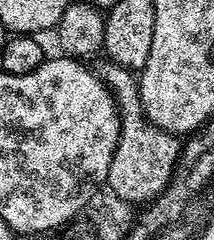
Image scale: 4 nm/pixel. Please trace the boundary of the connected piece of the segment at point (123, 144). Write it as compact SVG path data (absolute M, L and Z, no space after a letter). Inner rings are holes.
M103 62L102 68L97 68L96 74L103 83L109 87L114 98L118 100L118 113L122 116L122 132L118 138L116 149L110 158L108 165L108 177L105 186L110 187L109 194L124 201L139 205L149 205L159 194L167 189L171 184L171 179L180 162L180 156L184 151L183 140L170 131L162 131L153 125L142 125L138 131L138 119L140 123L140 104L138 102L138 81L139 76L129 67L121 67L119 63Z

